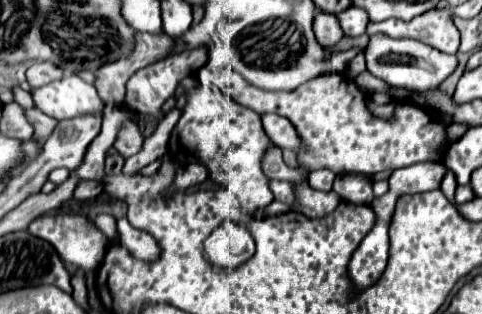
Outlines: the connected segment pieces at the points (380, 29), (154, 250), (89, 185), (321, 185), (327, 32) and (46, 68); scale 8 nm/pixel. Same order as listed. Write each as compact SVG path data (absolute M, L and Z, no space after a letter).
M435 10L417 16L411 22L385 20L369 22L367 34L387 34L391 38L413 38L429 44L445 54L455 54L459 50L459 30L451 22L451 10Z
M127 218L117 220L117 230L121 236L121 246L129 250L131 256L143 262L153 262L159 258L159 244L153 240L151 234L133 228Z
M82 181L74 192L74 199L90 200L99 196L103 185L97 181Z
M315 170L309 174L311 188L323 190L323 192L329 192L329 190L331 190L335 178L336 174L331 172L331 170Z
M317 12L315 18L313 18L313 32L315 32L315 38L317 42L323 46L323 48L331 48L335 46L343 32L339 32L339 22L335 20L333 14L327 14L327 12Z
M35 62L27 70L27 82L31 88L39 88L43 84L49 84L51 80L59 80L63 76L61 68L51 62Z

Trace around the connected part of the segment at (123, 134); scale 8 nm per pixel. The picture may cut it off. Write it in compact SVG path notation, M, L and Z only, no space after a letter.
M125 120L125 122L121 124L121 128L119 128L119 132L117 132L117 140L115 140L113 148L115 148L121 156L129 158L129 156L133 156L135 152L139 152L141 144L143 144L143 136L139 134L137 124L135 124L133 120Z

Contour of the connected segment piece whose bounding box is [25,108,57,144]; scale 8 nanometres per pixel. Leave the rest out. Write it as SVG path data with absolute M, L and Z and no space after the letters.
M27 108L27 110L25 110L25 118L27 118L29 124L33 126L33 130L35 130L33 138L35 138L39 144L43 144L43 142L51 136L51 132L53 132L53 128L55 128L55 124L57 124L57 120L51 120L51 116L39 112L37 108Z

